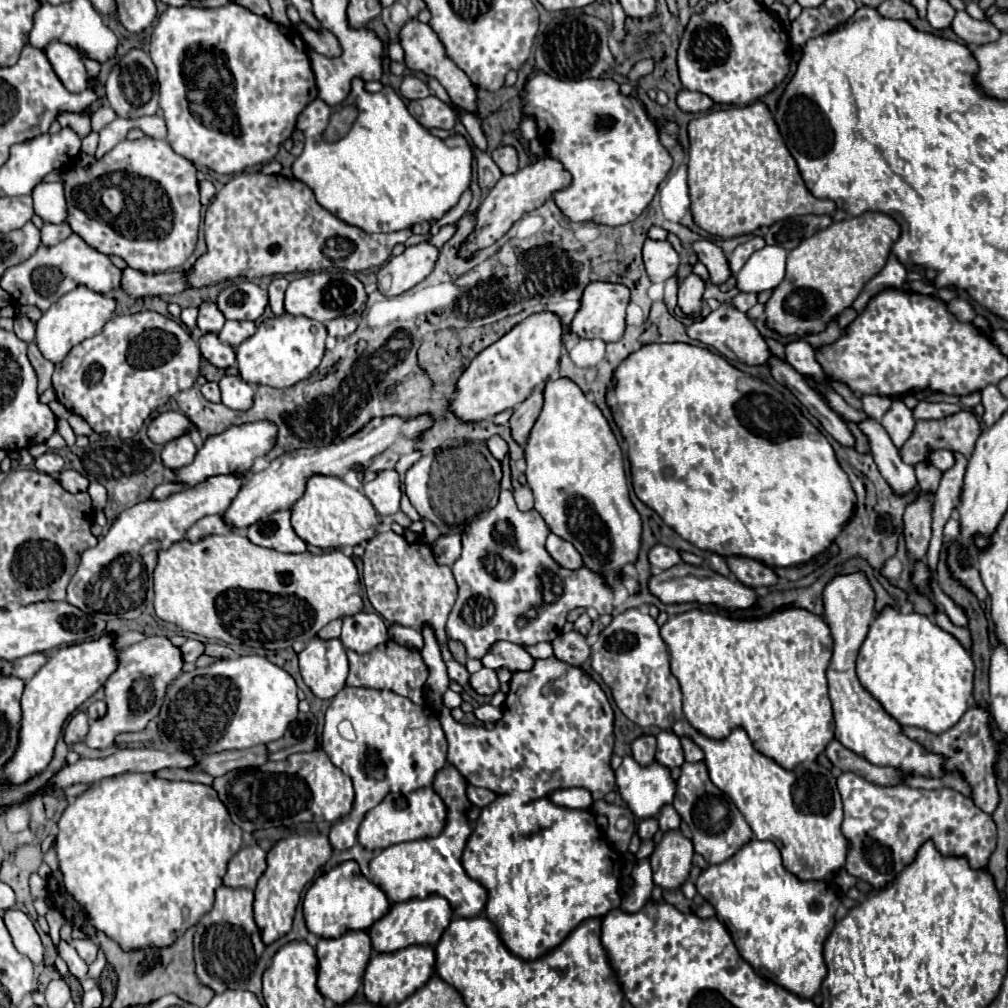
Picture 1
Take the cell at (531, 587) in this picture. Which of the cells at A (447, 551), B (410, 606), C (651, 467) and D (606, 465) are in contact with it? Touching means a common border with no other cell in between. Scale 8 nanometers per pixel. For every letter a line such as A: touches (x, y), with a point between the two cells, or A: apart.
A: touches (460, 549)
B: touches (453, 603)
C: apart
D: touches (601, 574)

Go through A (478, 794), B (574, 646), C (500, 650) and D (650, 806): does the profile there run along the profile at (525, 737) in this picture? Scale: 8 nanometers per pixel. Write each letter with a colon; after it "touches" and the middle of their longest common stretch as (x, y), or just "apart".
A: touches (483, 787)
B: touches (566, 662)
C: touches (526, 670)
D: touches (615, 780)

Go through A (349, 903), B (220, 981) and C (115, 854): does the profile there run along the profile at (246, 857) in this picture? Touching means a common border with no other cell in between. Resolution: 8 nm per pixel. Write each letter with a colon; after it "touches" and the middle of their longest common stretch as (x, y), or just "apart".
A: apart
B: touches (237, 887)
C: touches (229, 862)

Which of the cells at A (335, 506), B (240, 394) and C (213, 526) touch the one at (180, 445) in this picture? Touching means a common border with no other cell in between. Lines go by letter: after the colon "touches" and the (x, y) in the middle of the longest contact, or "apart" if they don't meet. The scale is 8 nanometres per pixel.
A: apart
B: apart
C: apart

